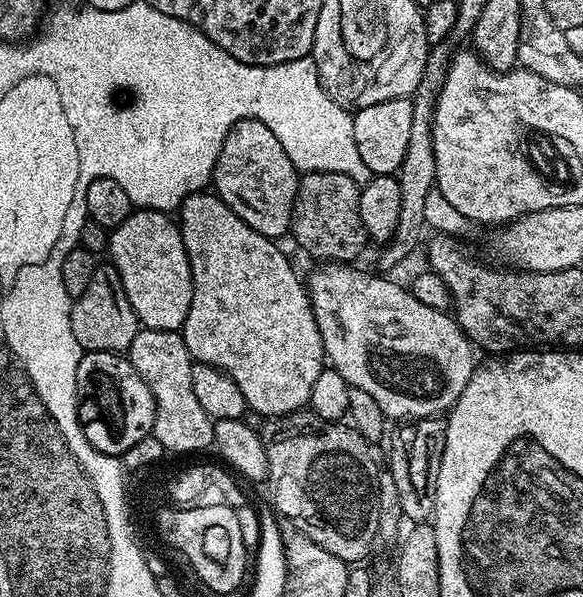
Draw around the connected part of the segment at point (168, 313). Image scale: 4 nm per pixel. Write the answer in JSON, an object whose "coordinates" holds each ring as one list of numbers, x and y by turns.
{"coordinates":[[134,209,123,224,112,227,107,258,123,280,138,323,146,330,180,331,187,320,193,295,193,277,180,225,164,210]]}

